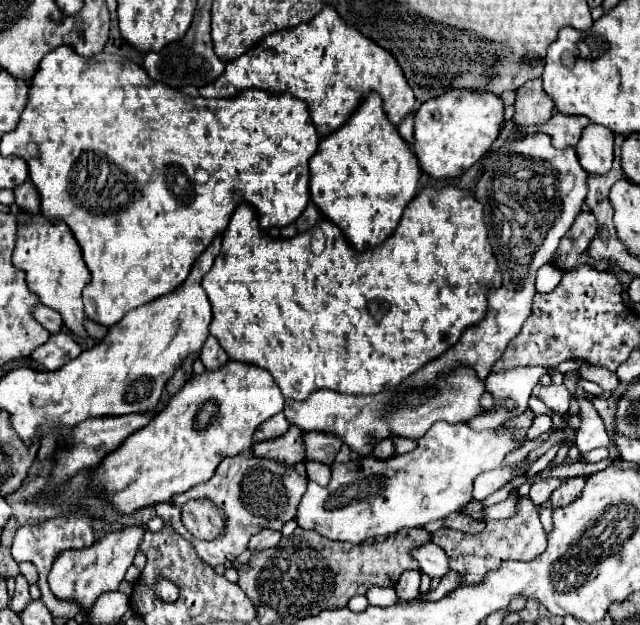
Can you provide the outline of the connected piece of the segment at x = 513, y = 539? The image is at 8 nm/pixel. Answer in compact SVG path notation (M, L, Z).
M522 497L518 503L518 513L512 519L488 521L486 529L478 535L468 535L442 527L432 535L432 543L436 543L444 549L444 553L448 553L450 571L460 575L460 585L478 585L478 581L482 581L488 571L500 569L502 561L530 561L538 557L546 549L546 533L538 519L536 505L530 501L530 497Z

